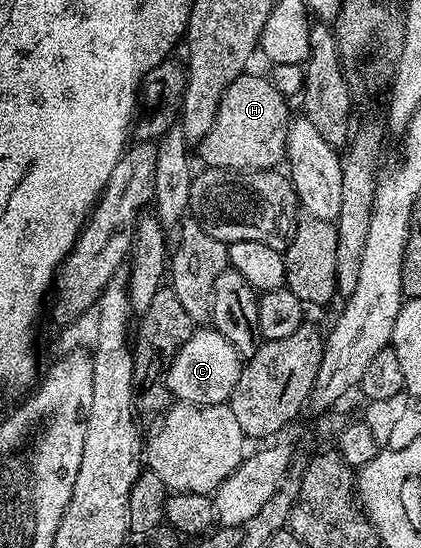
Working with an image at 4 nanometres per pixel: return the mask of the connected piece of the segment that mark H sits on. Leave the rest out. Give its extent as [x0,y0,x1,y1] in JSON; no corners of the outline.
[197,75,287,171]

